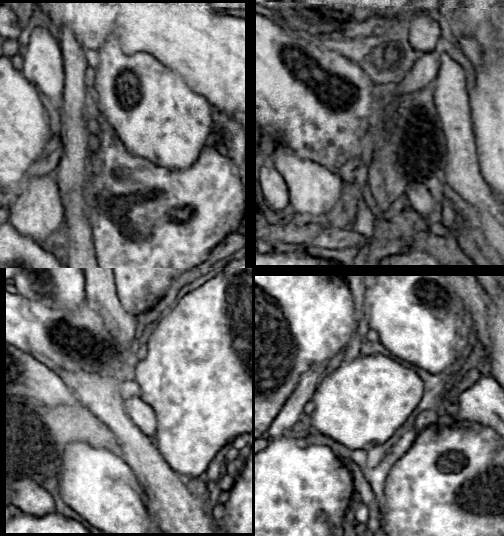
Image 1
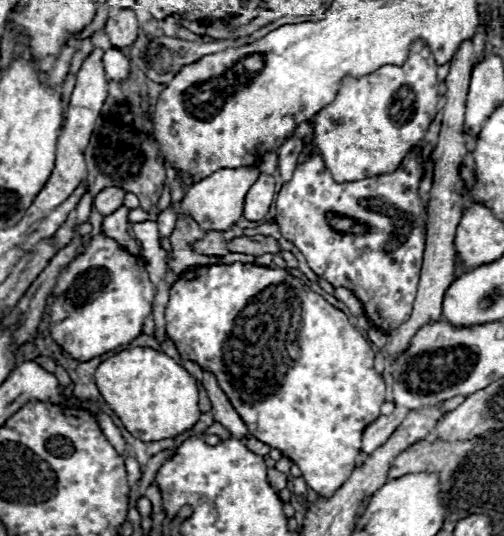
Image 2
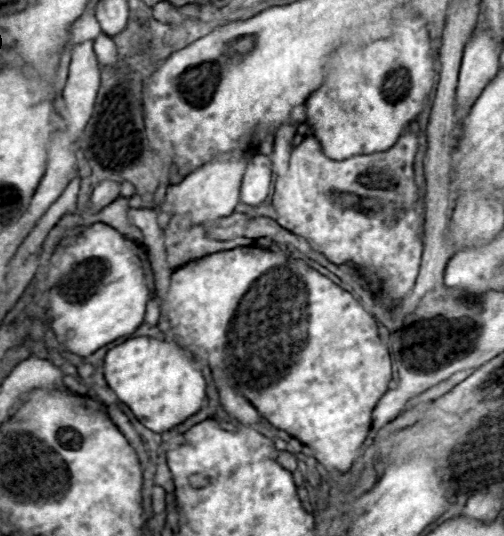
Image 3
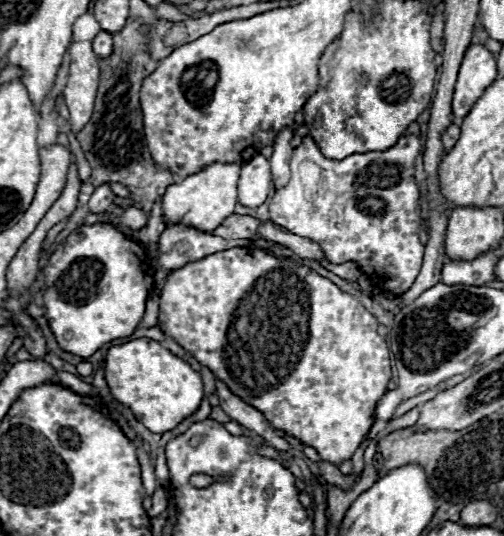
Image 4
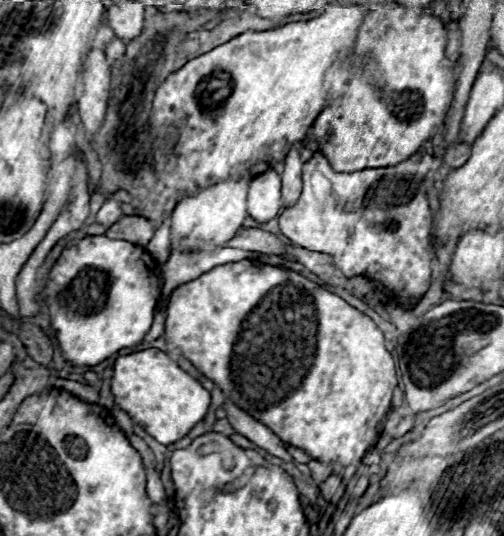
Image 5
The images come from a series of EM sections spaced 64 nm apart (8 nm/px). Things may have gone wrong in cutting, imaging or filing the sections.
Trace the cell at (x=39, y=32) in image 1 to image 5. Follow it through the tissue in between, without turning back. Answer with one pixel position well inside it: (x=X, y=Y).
(x=489, y=96)

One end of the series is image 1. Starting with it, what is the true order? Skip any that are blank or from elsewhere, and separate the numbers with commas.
1, 2, 3, 4, 5

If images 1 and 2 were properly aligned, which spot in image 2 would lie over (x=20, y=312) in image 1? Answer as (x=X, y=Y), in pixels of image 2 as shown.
(x=503, y=342)

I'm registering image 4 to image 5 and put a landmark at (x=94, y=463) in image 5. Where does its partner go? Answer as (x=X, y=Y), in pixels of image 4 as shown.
(x=89, y=454)

